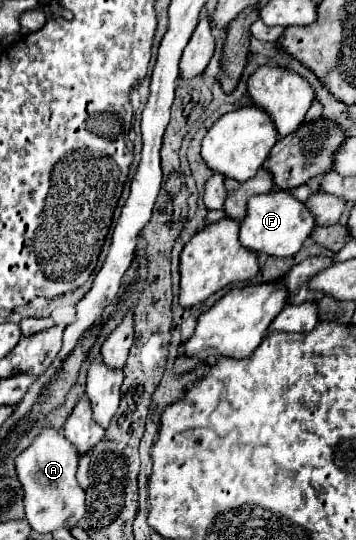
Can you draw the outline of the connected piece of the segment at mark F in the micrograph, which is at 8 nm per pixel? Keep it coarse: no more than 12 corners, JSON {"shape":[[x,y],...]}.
{"shape":[[286,191],[254,195],[240,243],[290,257],[314,229],[302,201]]}

